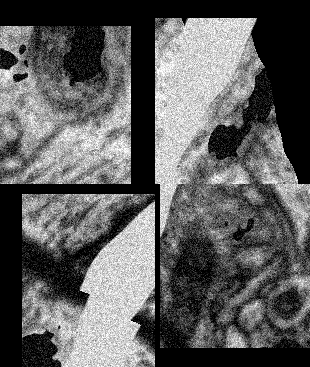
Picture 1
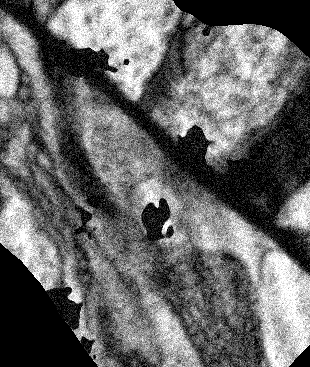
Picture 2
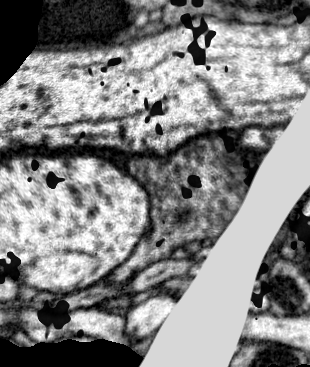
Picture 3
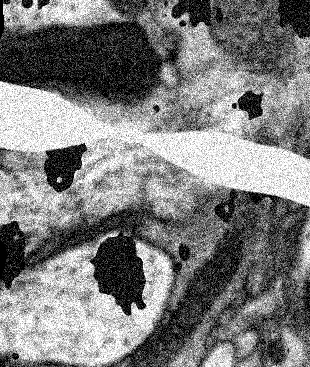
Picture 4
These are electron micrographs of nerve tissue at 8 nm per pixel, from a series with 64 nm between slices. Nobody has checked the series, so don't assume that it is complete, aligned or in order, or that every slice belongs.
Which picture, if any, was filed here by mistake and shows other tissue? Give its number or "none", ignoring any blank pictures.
none

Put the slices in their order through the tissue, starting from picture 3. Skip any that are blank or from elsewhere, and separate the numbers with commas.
3, 1, 4, 2

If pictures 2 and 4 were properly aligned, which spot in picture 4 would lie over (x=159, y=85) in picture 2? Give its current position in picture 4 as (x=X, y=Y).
(x=81, y=232)

